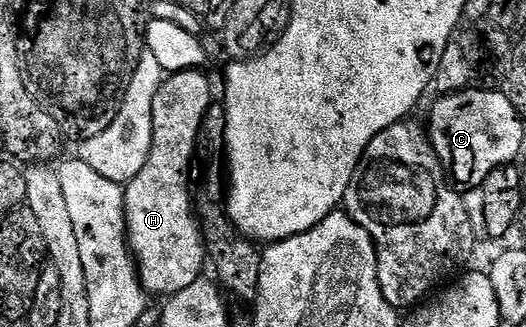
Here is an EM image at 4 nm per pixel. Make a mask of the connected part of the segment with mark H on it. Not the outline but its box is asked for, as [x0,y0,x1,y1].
[124,69,213,296]

